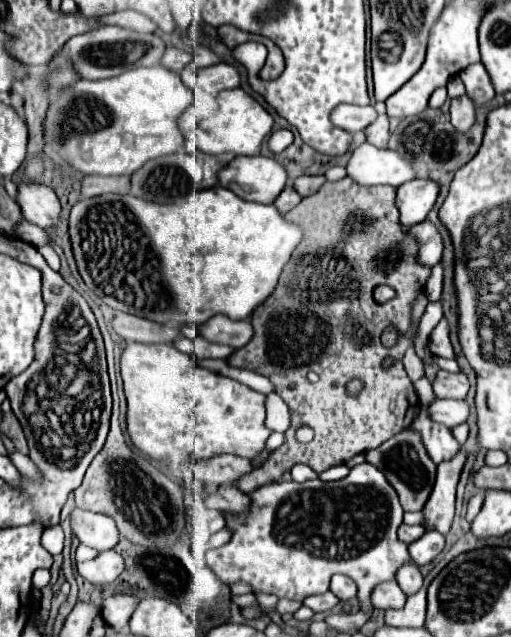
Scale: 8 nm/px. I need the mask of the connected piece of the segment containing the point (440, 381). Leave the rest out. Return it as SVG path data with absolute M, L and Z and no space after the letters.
M440 371L434 381L436 397L450 397L450 399L464 399L470 389L468 377L464 373L448 373Z

